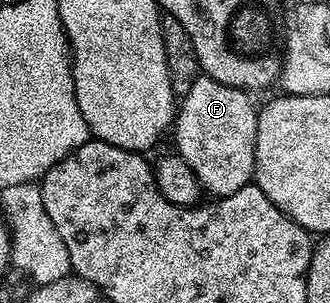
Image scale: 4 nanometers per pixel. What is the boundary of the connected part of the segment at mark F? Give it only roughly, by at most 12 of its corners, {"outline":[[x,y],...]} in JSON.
{"outline":[[202,74],[178,105],[176,153],[202,189],[252,181],[258,109]]}

